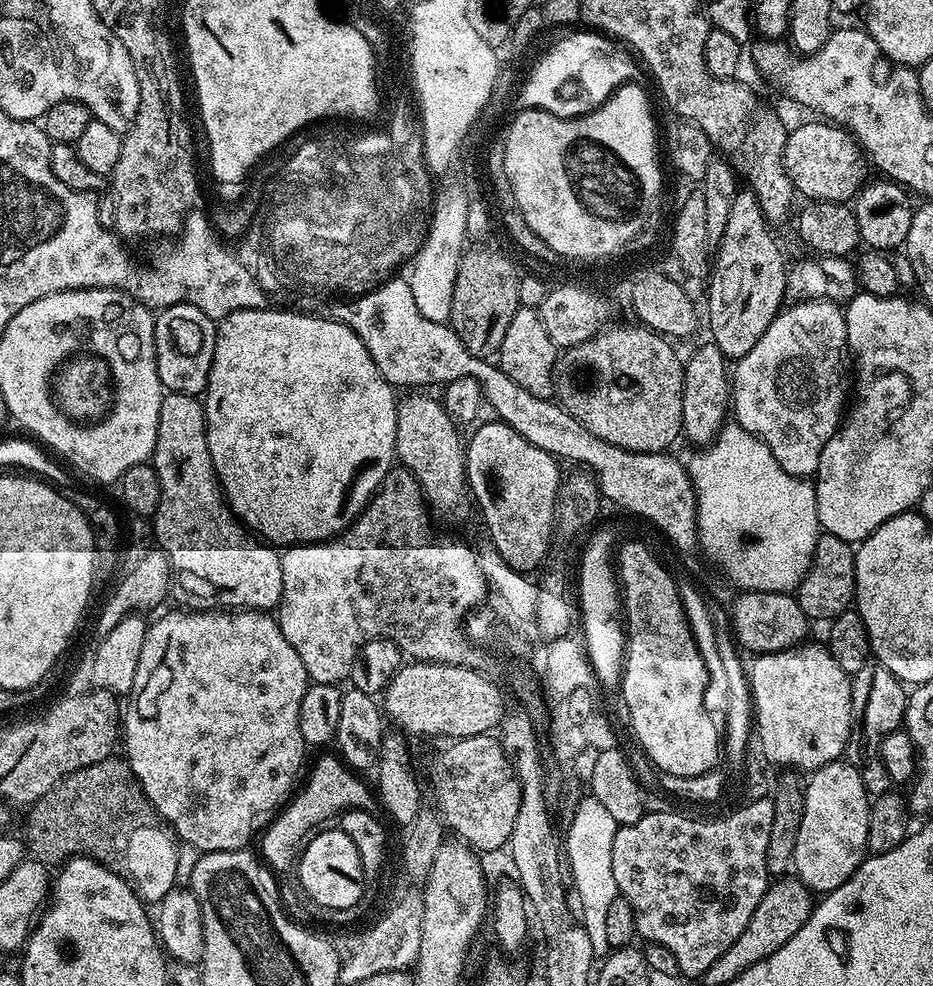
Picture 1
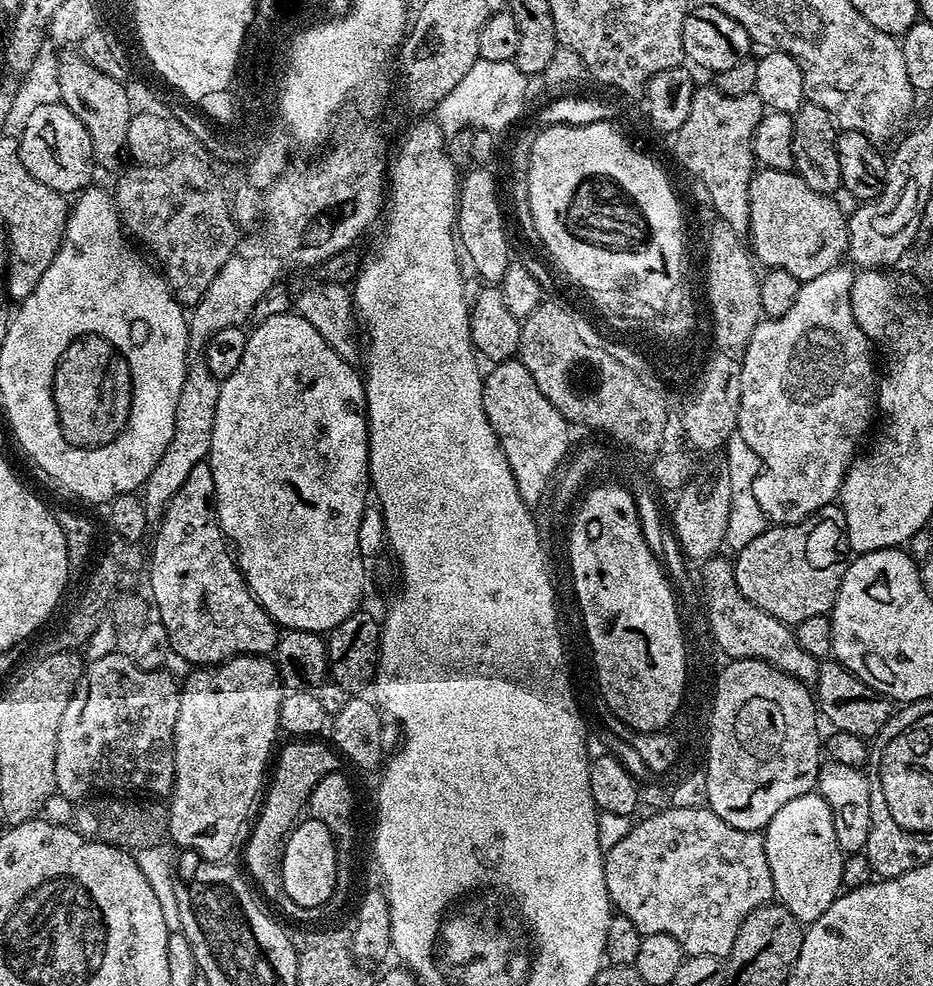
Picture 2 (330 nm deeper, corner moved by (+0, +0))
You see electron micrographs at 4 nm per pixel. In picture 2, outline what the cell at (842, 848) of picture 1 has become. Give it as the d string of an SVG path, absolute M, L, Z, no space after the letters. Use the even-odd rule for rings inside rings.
M810 791L805 796L794 798L774 814L767 828L762 832L766 862L770 862L770 874L774 882L774 896L779 903L794 914L800 923L807 926L813 924L836 901L842 891L842 866L845 853L838 846L838 838L834 834L834 818L830 814L830 806L815 791Z

